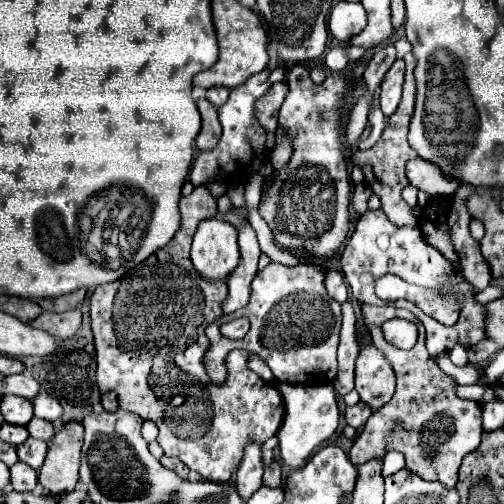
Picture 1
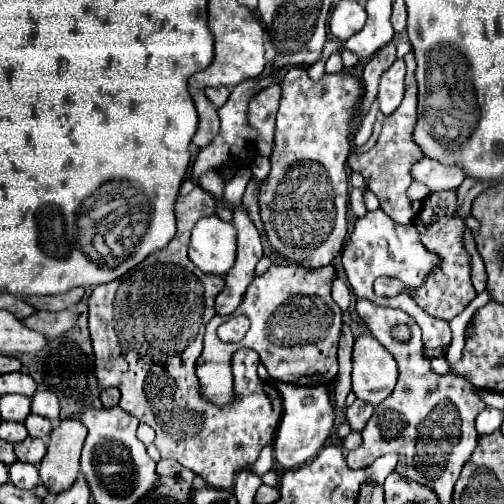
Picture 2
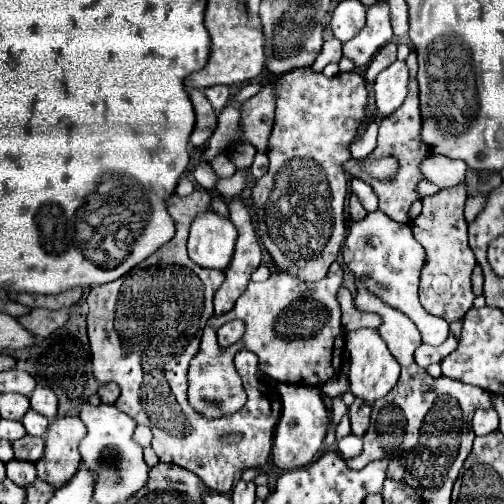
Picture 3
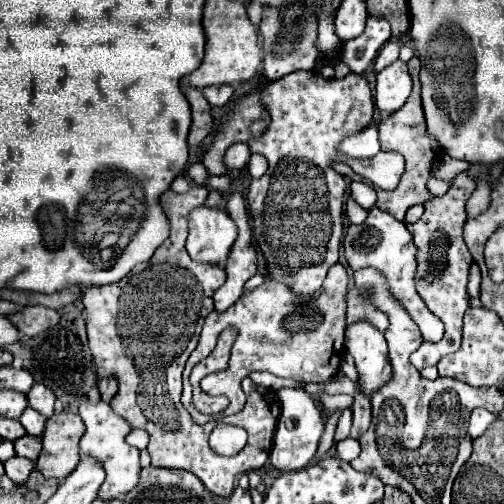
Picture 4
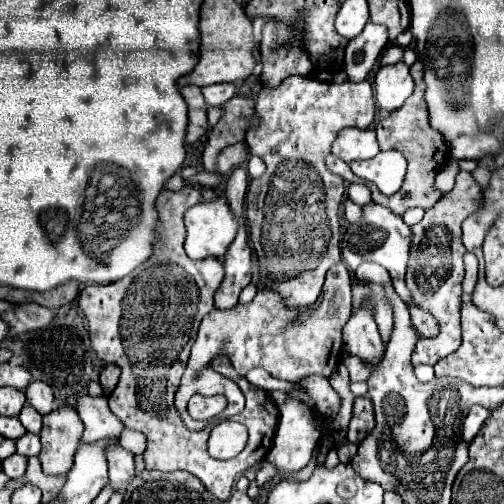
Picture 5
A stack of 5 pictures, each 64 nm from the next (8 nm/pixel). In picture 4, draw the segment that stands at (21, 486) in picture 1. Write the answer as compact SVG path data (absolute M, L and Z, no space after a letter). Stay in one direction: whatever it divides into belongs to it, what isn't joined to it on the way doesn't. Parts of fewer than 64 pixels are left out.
M12 456L12 460L6 460L6 462L4 462L6 476L8 476L10 480L14 480L16 484L26 482L32 466L34 466L32 460L24 460L24 458L20 458L20 456Z

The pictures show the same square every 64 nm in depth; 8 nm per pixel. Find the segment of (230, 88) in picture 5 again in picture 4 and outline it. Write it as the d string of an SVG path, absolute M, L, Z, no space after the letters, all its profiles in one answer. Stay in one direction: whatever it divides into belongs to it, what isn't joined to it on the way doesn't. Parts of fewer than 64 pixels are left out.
M224 84L224 86L208 86L208 88L202 90L202 94L206 96L206 100L212 106L226 106L232 100L234 88L228 86L228 84Z

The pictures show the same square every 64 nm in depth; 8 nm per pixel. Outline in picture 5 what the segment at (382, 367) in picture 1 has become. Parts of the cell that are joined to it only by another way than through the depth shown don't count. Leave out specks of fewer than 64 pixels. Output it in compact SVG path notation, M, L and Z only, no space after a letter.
M366 296L360 302L360 306L350 314L342 336L344 336L344 346L350 354L360 356L364 362L372 364L372 368L378 364L378 360L384 354L384 346L376 328L374 304L370 296Z

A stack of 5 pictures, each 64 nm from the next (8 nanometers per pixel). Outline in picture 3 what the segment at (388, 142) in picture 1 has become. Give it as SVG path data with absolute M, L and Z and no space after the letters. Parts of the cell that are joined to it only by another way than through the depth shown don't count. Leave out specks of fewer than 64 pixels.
M410 52L410 56L406 58L406 66L410 70L410 92L404 100L404 104L390 114L388 118L384 118L380 122L380 134L378 134L378 156L396 156L400 160L400 170L396 174L396 178L392 182L378 182L374 178L370 178L366 172L360 170L360 166L356 164L356 160L348 160L344 162L344 172L348 172L354 178L364 180L366 184L370 184L374 188L374 192L378 194L380 200L380 210L384 214L388 214L392 220L396 222L408 222L408 208L414 200L420 200L418 196L418 182L422 180L422 172L420 172L420 164L430 156L430 148L424 144L424 140L420 140L420 128L422 128L422 116L420 116L420 102L418 102L418 80L416 80L416 72L418 72L418 62L416 62L416 52Z

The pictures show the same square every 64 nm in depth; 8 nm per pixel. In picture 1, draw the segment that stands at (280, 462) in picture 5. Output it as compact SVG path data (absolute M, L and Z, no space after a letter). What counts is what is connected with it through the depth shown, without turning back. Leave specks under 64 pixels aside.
M278 384L278 390L284 400L284 420L278 430L278 448L280 448L280 460L288 468L300 468L306 464L306 460L312 456L312 452L328 440L336 428L338 428L338 404L332 384L320 384L320 386L302 386L302 384Z

